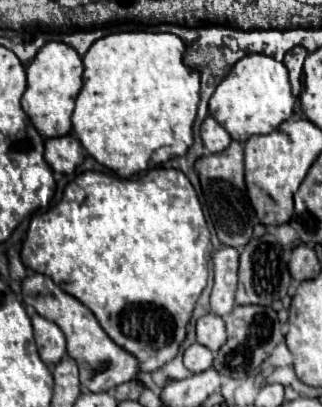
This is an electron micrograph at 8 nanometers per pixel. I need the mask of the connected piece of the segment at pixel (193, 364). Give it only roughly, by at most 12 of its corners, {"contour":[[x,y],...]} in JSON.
{"contour":[[200,343],[184,351],[184,367],[192,373],[210,369],[212,351]]}

